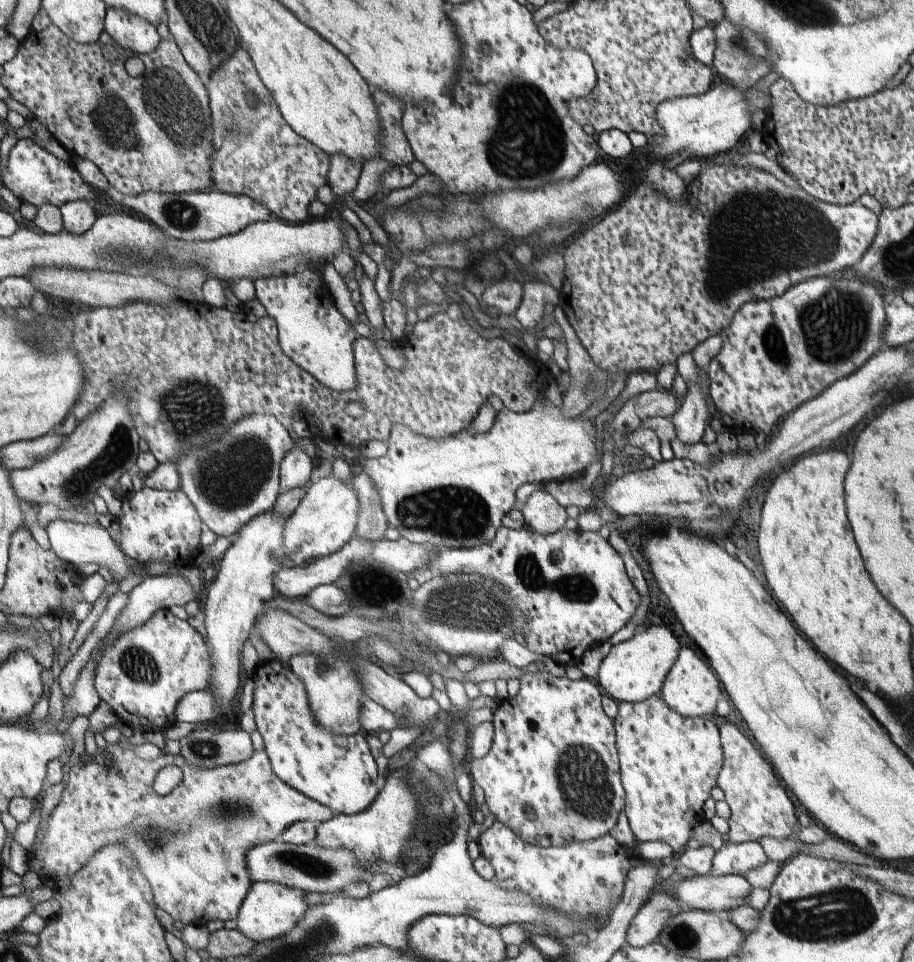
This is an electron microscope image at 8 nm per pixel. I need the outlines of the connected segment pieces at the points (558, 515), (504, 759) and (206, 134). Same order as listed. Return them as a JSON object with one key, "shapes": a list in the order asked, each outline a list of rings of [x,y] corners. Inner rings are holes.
{"shapes":[[[[534,491],[526,500],[522,509],[525,527],[528,532],[548,536],[556,534],[565,527],[568,516],[564,507],[556,502],[552,494]]],[[[546,670],[543,672],[524,671],[518,681],[520,682],[518,694],[513,698],[508,697],[499,702],[498,708],[493,713],[494,739],[492,749],[484,758],[469,761],[472,780],[482,787],[490,811],[496,815],[497,821],[514,830],[524,842],[540,847],[566,846],[570,842],[586,842],[586,840],[595,840],[609,835],[619,822],[620,814],[625,811],[625,791],[620,777],[621,771],[613,720],[608,718],[602,709],[604,693],[599,689],[595,680],[586,677],[580,680],[569,680],[567,677],[556,677]]],[[[51,24],[51,25],[49,25],[49,26],[48,26],[48,27],[47,27],[47,28],[46,28],[46,29],[44,29],[44,30],[42,30],[42,31],[40,31],[40,32],[38,32],[38,31],[33,31],[33,30],[32,30],[32,32],[30,32],[30,33],[28,33],[28,34],[27,34],[27,35],[26,35],[26,36],[25,36],[25,38],[24,38],[24,39],[22,39],[22,40],[21,40],[21,41],[20,41],[20,42],[21,42],[21,43],[20,43],[20,46],[18,46],[18,49],[17,49],[17,50],[18,50],[18,52],[17,52],[17,53],[16,53],[16,54],[15,54],[15,55],[14,55],[14,58],[13,58],[13,59],[12,59],[12,60],[9,60],[9,61],[8,61],[8,62],[5,62],[5,63],[4,63],[4,64],[3,64],[3,65],[2,65],[2,68],[4,68],[4,75],[3,75],[3,76],[2,76],[2,85],[3,85],[3,86],[4,86],[4,88],[6,88],[6,90],[8,90],[8,92],[9,92],[9,94],[10,94],[10,95],[11,95],[11,96],[13,96],[13,98],[15,98],[15,99],[16,99],[16,100],[17,100],[17,101],[18,101],[18,102],[20,102],[20,104],[24,104],[24,106],[26,106],[26,108],[28,108],[28,110],[30,110],[30,112],[32,112],[32,116],[33,116],[33,118],[34,118],[34,120],[36,120],[36,118],[37,118],[37,120],[38,120],[38,122],[41,122],[41,123],[42,123],[42,124],[44,124],[44,126],[46,126],[46,128],[48,128],[48,130],[49,130],[49,132],[50,132],[50,134],[51,134],[51,135],[52,135],[52,136],[53,136],[53,138],[55,138],[55,139],[56,139],[56,140],[57,140],[57,141],[58,141],[58,142],[59,142],[59,143],[60,143],[60,144],[61,144],[61,145],[62,145],[62,146],[63,146],[63,147],[64,147],[64,148],[66,148],[66,136],[70,136],[70,140],[72,140],[72,150],[71,150],[71,151],[70,151],[70,152],[74,152],[74,154],[78,154],[78,156],[80,156],[80,158],[84,158],[84,159],[86,159],[86,160],[91,160],[91,161],[92,161],[92,162],[94,162],[94,164],[96,164],[96,166],[98,166],[98,168],[99,168],[99,169],[101,169],[101,172],[102,172],[102,174],[104,174],[104,176],[106,176],[106,178],[107,178],[107,179],[108,179],[108,182],[109,182],[109,184],[110,184],[110,187],[114,187],[114,188],[116,188],[116,190],[118,190],[118,191],[120,191],[120,192],[121,192],[121,193],[122,193],[122,194],[124,194],[124,195],[128,195],[128,196],[138,196],[138,195],[139,195],[139,194],[140,194],[140,193],[143,193],[143,192],[146,192],[146,191],[152,191],[152,192],[155,192],[155,193],[187,193],[187,192],[192,192],[192,191],[204,191],[204,190],[210,190],[210,189],[212,189],[212,186],[211,186],[211,184],[212,184],[212,183],[214,183],[214,178],[212,178],[212,176],[211,176],[211,168],[212,168],[212,167],[214,167],[214,166],[212,166],[212,164],[214,164],[214,158],[212,158],[212,156],[214,156],[214,152],[215,152],[215,148],[214,148],[214,144],[213,144],[213,138],[214,138],[214,126],[210,126],[210,116],[208,116],[208,94],[206,94],[206,88],[204,88],[204,84],[202,84],[202,80],[200,80],[200,76],[198,76],[198,74],[196,74],[196,71],[195,71],[195,69],[193,69],[193,68],[192,68],[192,67],[191,67],[191,65],[189,65],[189,64],[188,64],[188,63],[187,63],[187,61],[186,61],[186,60],[185,60],[185,58],[184,58],[184,56],[183,56],[183,53],[182,53],[182,50],[181,50],[181,49],[180,49],[180,48],[179,48],[179,45],[177,45],[177,44],[176,44],[176,41],[175,41],[175,40],[174,40],[174,37],[172,37],[172,36],[171,36],[171,34],[169,34],[169,36],[168,36],[168,37],[167,37],[167,38],[164,38],[164,42],[160,42],[160,44],[159,44],[159,46],[158,46],[158,48],[155,48],[155,50],[154,50],[154,51],[152,51],[152,52],[151,52],[151,53],[146,53],[146,54],[137,54],[137,55],[136,55],[136,54],[135,54],[135,52],[134,52],[134,51],[133,51],[133,50],[130,50],[130,49],[125,49],[125,48],[122,48],[122,47],[118,47],[118,46],[117,46],[117,45],[116,45],[116,44],[115,44],[115,42],[114,42],[114,41],[113,41],[113,38],[112,38],[112,37],[111,37],[111,36],[110,36],[110,35],[109,35],[109,34],[108,34],[108,33],[107,33],[107,32],[103,32],[103,35],[102,35],[102,36],[100,36],[100,38],[99,38],[99,39],[98,39],[98,40],[97,40],[97,41],[96,41],[96,42],[95,42],[95,43],[92,43],[92,44],[82,44],[82,43],[80,43],[80,42],[78,42],[78,41],[75,41],[75,40],[72,40],[72,38],[71,38],[71,37],[68,37],[68,36],[66,36],[66,34],[64,34],[64,32],[62,32],[62,30],[60,30],[60,28],[58,28],[58,27],[57,27],[57,26],[54,26],[54,25],[52,25],[52,24]],[[104,44],[106,44],[106,45],[107,45],[107,44],[108,44],[108,45],[112,45],[112,46],[114,46],[114,47],[115,47],[115,48],[117,48],[117,51],[118,51],[118,52],[119,52],[119,56],[118,56],[118,58],[117,58],[117,60],[116,60],[116,62],[114,62],[114,64],[111,64],[111,63],[110,63],[110,62],[109,62],[109,61],[108,61],[108,60],[107,60],[107,59],[106,59],[106,58],[104,58],[104,56],[103,56],[103,55],[102,55],[102,46],[104,46]],[[135,55],[136,55],[136,56],[137,56],[137,57],[138,57],[138,58],[141,58],[141,59],[142,59],[142,60],[143,60],[143,62],[144,62],[144,64],[145,64],[145,71],[144,71],[144,73],[143,73],[143,74],[142,74],[142,75],[141,75],[141,76],[138,76],[138,78],[133,78],[133,77],[132,77],[132,76],[129,76],[129,75],[128,75],[128,72],[126,72],[126,68],[125,68],[125,67],[124,67],[124,63],[125,63],[125,62],[126,62],[126,60],[128,60],[128,58],[130,58],[130,57],[133,57],[133,56],[135,56]]]]}

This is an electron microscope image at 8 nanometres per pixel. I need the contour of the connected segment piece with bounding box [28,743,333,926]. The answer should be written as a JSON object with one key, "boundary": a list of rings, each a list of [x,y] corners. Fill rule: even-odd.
{"boundary":[[[118,743],[108,744],[100,753],[99,757],[90,759],[84,766],[78,764],[70,768],[70,782],[68,785],[63,785],[60,788],[61,798],[58,800],[56,808],[48,816],[49,826],[46,826],[46,832],[42,836],[42,842],[36,848],[34,854],[31,851],[29,852],[29,870],[38,874],[43,882],[54,877],[59,879],[62,875],[72,878],[72,876],[78,875],[91,862],[94,856],[102,852],[104,848],[110,847],[112,844],[120,844],[124,845],[132,854],[132,857],[136,860],[136,864],[138,864],[138,868],[140,868],[140,872],[147,878],[148,884],[152,886],[152,892],[155,893],[156,906],[168,913],[172,919],[186,926],[193,923],[206,925],[208,922],[215,920],[235,920],[236,916],[239,915],[243,901],[247,899],[251,888],[254,886],[251,869],[248,867],[249,853],[260,844],[275,841],[278,834],[283,835],[292,824],[299,823],[302,820],[318,824],[327,823],[328,820],[333,818],[332,810],[327,808],[326,805],[319,804],[318,801],[311,800],[308,796],[303,796],[298,789],[292,788],[291,785],[286,784],[286,782],[283,782],[276,776],[274,768],[271,765],[271,758],[268,757],[266,750],[255,750],[254,755],[249,760],[240,762],[239,764],[202,769],[194,768],[194,766],[188,764],[181,754],[172,756],[172,754],[163,752],[154,760],[146,760],[137,756],[132,749],[132,746],[123,748]],[[169,765],[178,766],[182,770],[182,782],[167,796],[158,796],[153,790],[154,780],[158,772]]]}

